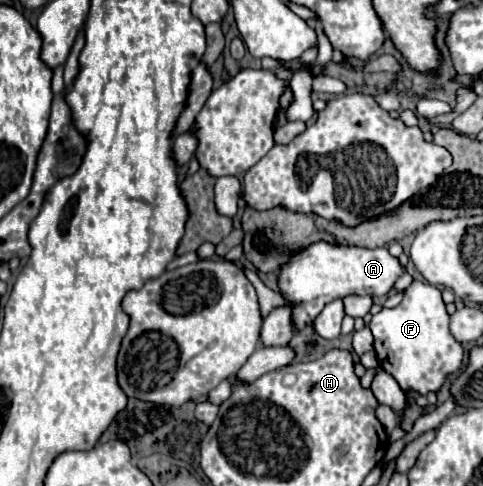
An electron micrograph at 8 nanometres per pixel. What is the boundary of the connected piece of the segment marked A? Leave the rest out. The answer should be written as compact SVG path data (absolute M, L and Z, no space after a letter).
M316 243L308 249L296 253L290 263L280 269L280 289L282 293L296 303L292 307L292 321L296 329L302 329L322 311L322 307L334 299L342 299L352 293L370 295L370 297L386 297L398 277L406 269L400 265L396 257L388 253L386 247L378 249L362 249L362 247L342 247L330 243Z

